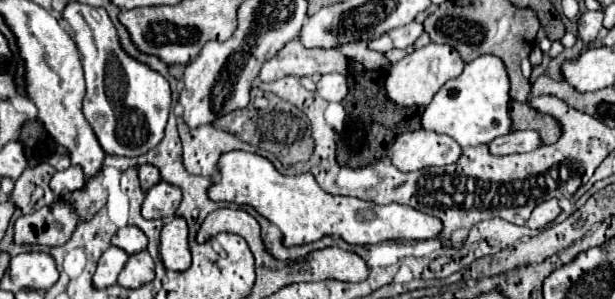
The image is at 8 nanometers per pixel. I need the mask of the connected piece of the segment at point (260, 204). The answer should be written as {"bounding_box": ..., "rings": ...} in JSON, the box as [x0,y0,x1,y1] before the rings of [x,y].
{"bounding_box":[209,151,443,247],"rings":[[[247,151],[225,153],[219,159],[219,171],[221,171],[221,181],[213,183],[213,187],[209,189],[209,197],[213,201],[251,205],[281,229],[283,243],[287,247],[305,245],[325,235],[337,235],[351,245],[373,245],[389,239],[423,241],[437,237],[443,229],[441,219],[409,205],[399,205],[399,203],[377,205],[357,197],[329,195],[317,185],[311,173],[293,175],[293,177],[281,175],[271,165],[271,161],[255,153]]]}

